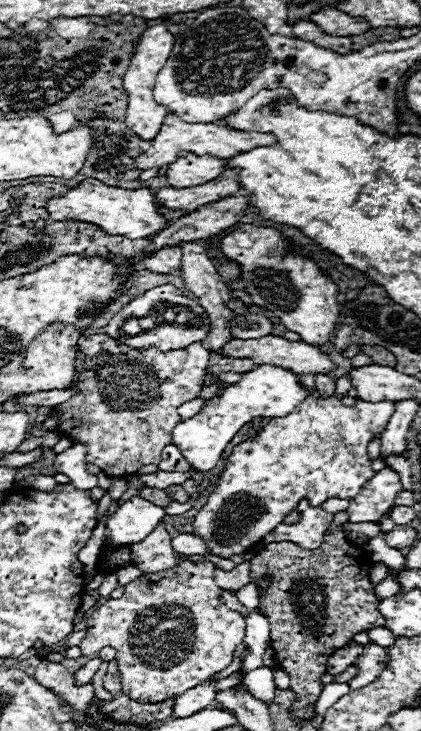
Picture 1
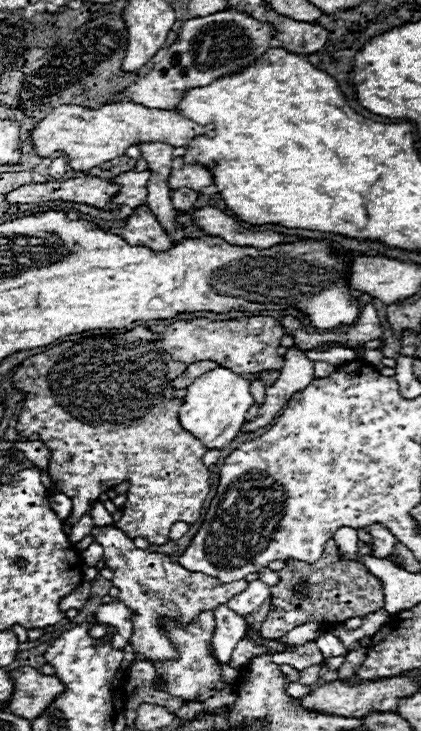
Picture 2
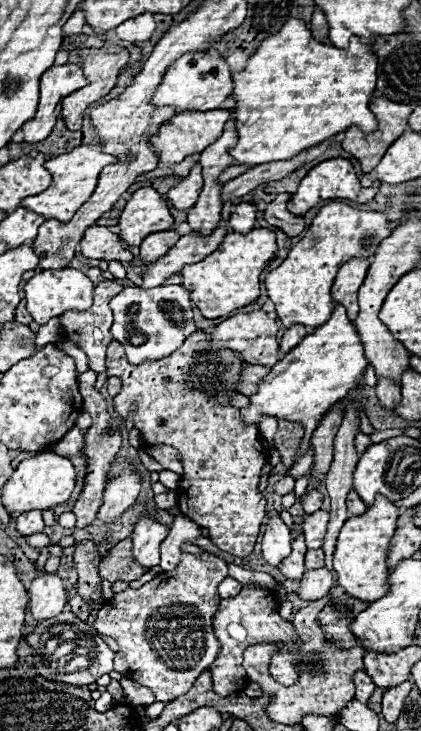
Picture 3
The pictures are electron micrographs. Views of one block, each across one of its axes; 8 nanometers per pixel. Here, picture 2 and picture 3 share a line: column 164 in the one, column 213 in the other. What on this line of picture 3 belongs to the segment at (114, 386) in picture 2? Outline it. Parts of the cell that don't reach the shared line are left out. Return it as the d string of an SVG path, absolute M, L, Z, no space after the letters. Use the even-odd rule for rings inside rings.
M208 332L190 334L184 344L174 350L174 354L160 360L146 360L138 366L130 364L120 342L112 342L106 352L106 372L108 376L120 376L122 388L114 396L114 408L120 418L128 418L130 404L136 402L138 410L134 414L134 426L142 432L144 446L166 444L174 446L182 456L184 476L176 488L178 508L184 516L194 520L198 526L210 530L210 540L232 556L248 556L254 550L256 536L260 532L262 520L266 518L266 498L258 490L258 478L264 462L268 460L268 450L256 426L244 426L240 410L228 404L228 398L236 392L230 382L238 380L238 374L246 362L232 350L208 350Z

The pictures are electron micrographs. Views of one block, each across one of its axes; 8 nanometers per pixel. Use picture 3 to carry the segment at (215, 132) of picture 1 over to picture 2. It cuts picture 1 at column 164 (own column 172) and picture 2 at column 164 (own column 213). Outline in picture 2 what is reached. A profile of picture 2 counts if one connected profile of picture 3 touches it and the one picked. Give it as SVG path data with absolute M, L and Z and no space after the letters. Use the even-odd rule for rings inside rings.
M132 102L104 104L98 110L86 110L76 104L64 104L52 110L44 120L36 124L36 128L32 130L32 142L42 158L62 150L66 152L72 170L86 172L118 156L124 156L130 146L140 146L146 142L164 142L172 148L184 148L196 136L212 134L212 126L198 126L174 110L156 110Z

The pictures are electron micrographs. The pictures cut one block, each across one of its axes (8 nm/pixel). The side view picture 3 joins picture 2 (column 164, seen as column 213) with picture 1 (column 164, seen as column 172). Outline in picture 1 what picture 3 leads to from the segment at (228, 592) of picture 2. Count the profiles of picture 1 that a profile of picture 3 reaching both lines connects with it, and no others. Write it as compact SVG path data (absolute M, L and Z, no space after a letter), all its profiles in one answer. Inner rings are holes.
M176 552L180 562L168 570L142 574L134 582L124 586L122 598L110 598L88 618L86 638L80 644L82 656L94 658L104 646L112 646L118 652L118 668L122 678L122 690L140 702L162 702L172 696L180 696L188 688L198 686L212 674L222 672L234 658L234 652L244 640L246 620L238 612L230 610L222 600L222 588L214 580L214 564L210 560L192 562L190 554Z

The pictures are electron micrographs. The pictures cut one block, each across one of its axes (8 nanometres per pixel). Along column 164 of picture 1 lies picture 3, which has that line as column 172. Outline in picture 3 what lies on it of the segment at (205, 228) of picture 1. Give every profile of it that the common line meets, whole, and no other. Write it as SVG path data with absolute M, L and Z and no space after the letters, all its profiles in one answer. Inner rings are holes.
M162 230L150 234L140 244L140 258L144 262L156 262L158 258L162 258L162 254L166 254L174 246L174 242L178 242L178 238L180 234L176 230Z

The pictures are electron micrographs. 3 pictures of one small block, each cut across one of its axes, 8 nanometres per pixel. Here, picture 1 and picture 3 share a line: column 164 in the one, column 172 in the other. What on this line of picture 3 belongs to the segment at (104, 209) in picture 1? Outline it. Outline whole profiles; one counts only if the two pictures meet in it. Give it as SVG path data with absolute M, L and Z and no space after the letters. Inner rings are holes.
M140 188L126 202L118 218L118 236L128 246L140 246L140 242L154 232L170 230L174 220L168 212L168 202L152 188Z

